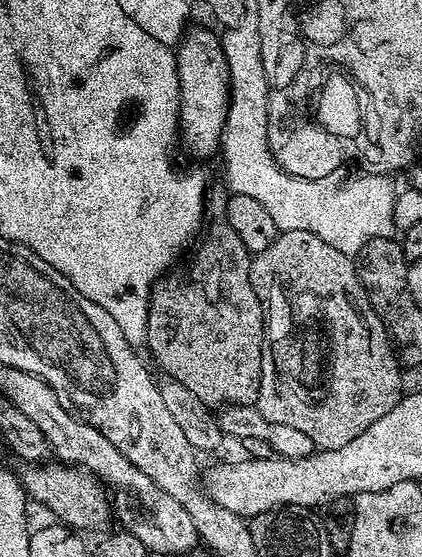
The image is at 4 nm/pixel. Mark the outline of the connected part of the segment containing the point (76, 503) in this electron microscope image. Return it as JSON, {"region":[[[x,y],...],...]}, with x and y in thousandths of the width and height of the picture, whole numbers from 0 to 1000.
{"region":[[[126,829],[114,837],[59,837],[45,847],[52,876],[62,892],[100,905],[116,919],[128,919],[142,939],[173,952],[192,948],[249,948],[263,941],[263,898],[237,862],[213,847],[175,840],[147,829]]]}

